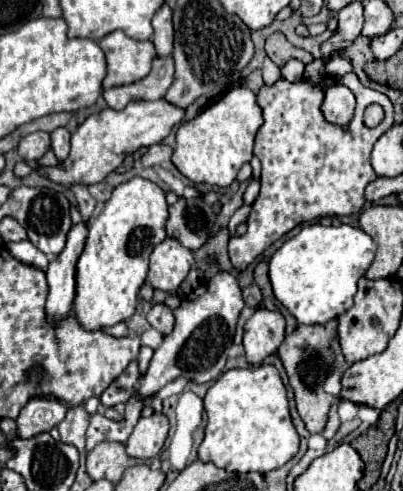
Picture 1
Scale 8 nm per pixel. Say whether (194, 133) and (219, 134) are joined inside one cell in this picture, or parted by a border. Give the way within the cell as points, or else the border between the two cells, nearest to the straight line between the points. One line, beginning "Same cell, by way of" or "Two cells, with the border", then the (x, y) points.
Same cell, by way of (206, 137)

